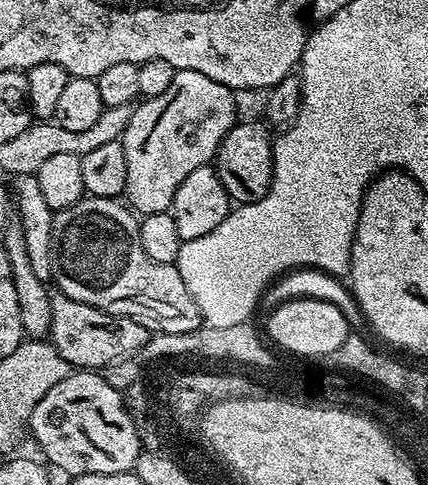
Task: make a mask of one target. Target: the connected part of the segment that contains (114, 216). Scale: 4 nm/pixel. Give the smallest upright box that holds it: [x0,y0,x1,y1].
[50,194,202,334]

